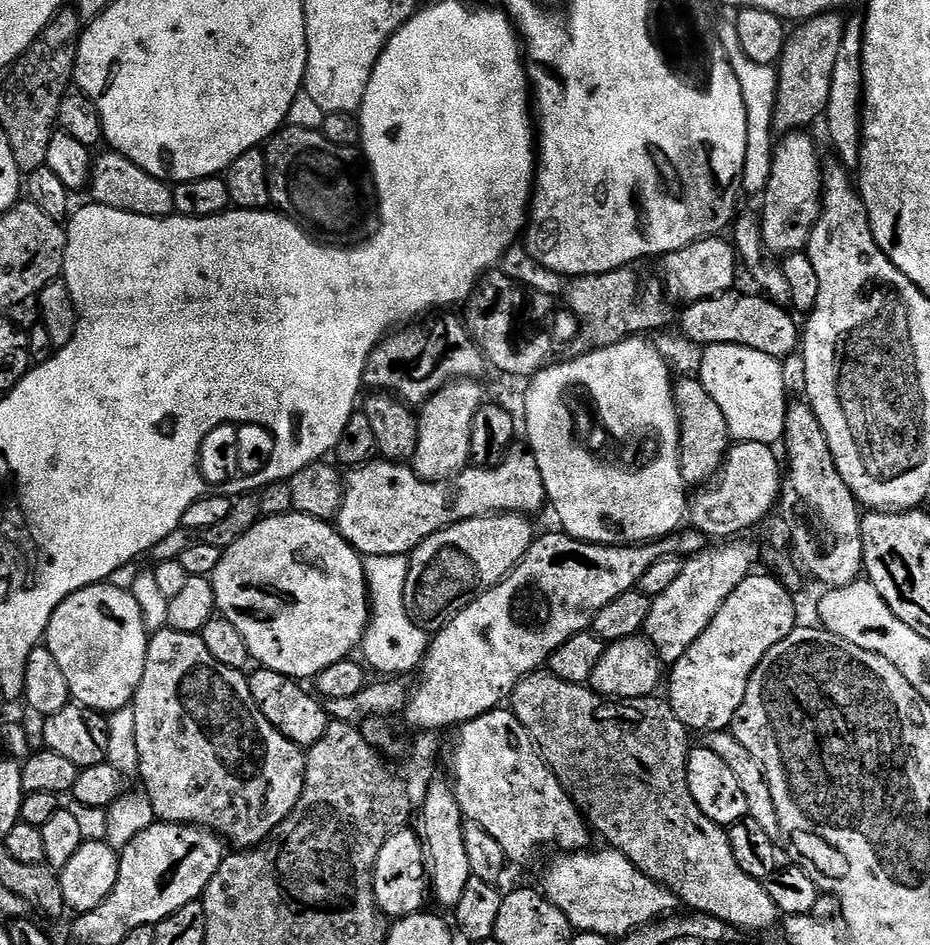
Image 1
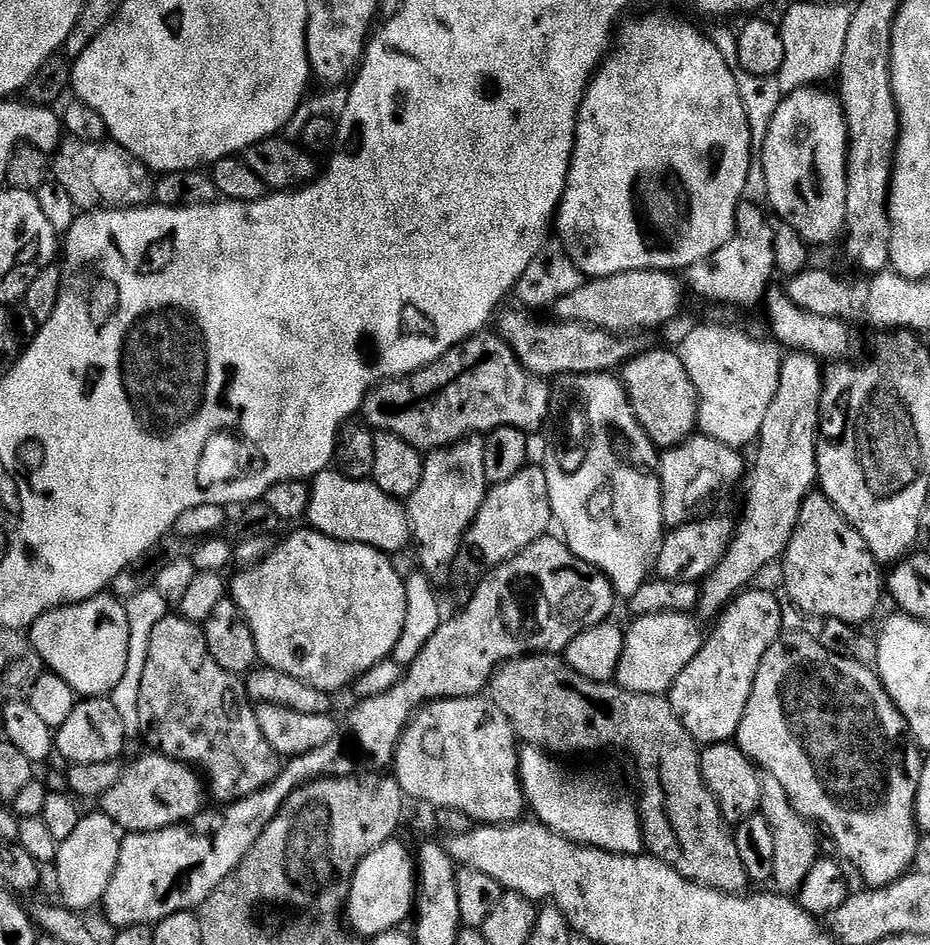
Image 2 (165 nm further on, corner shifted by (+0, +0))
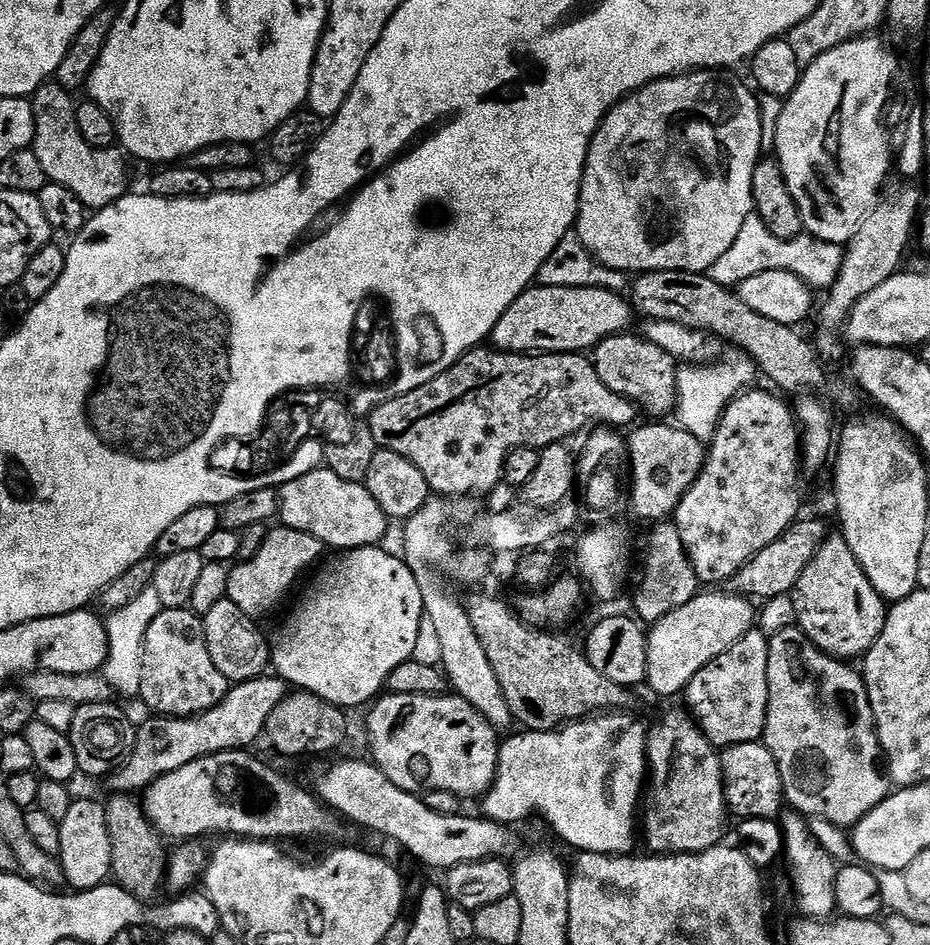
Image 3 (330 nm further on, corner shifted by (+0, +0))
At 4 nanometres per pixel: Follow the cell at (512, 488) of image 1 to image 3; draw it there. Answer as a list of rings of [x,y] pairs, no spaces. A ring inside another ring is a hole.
[[[327,466],[310,474],[302,474],[290,482],[279,485],[280,510],[278,520],[285,528],[302,530],[313,541],[321,540],[336,550],[371,548],[379,545],[388,532],[390,518],[374,502],[370,490],[363,484],[346,482],[338,478]]]

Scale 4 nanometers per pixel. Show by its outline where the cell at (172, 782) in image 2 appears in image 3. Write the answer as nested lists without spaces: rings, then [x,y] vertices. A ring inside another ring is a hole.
[[[248,750],[239,752],[219,752],[206,758],[198,758],[186,766],[174,770],[171,774],[162,774],[144,789],[142,803],[149,822],[153,824],[161,836],[169,841],[196,842],[199,836],[207,832],[221,832],[224,838],[251,838],[269,842],[285,842],[284,840],[336,840],[344,832],[345,821],[333,812],[315,791],[303,788],[292,780],[287,780],[280,772],[275,772],[268,764],[263,764]]]

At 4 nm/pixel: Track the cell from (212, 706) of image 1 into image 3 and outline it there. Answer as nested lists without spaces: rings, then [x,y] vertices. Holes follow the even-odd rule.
[[[165,608],[150,622],[142,650],[139,699],[158,716],[196,716],[222,702],[230,681],[214,666],[204,637],[204,621],[187,608]]]

